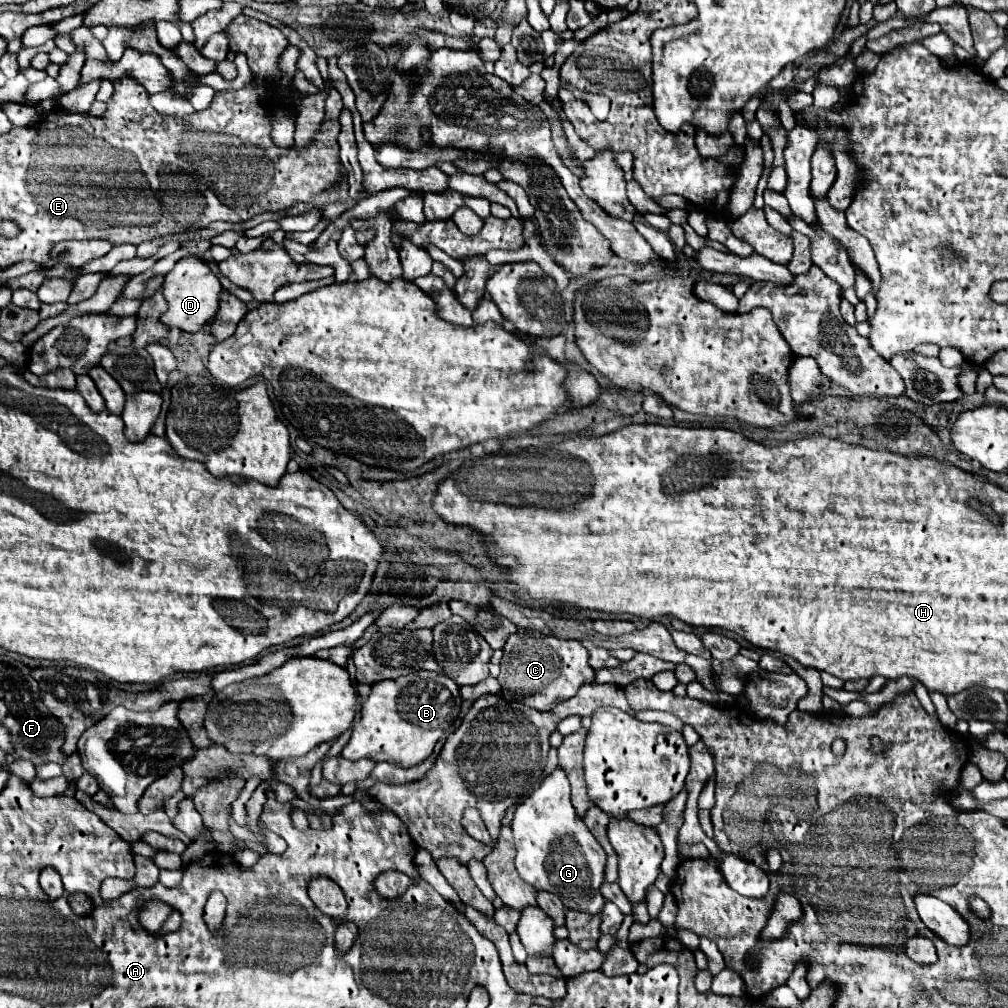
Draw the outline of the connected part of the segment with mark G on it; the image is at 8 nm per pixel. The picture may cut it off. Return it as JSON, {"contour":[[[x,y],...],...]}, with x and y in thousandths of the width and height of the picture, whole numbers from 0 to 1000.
{"contour":[[[553,761],[535,783],[527,787],[511,803],[507,816],[511,832],[511,862],[515,870],[531,882],[551,886],[563,902],[576,906],[596,906],[600,892],[594,884],[602,848],[590,834],[582,818],[574,813],[566,799],[566,781],[561,765]]]}

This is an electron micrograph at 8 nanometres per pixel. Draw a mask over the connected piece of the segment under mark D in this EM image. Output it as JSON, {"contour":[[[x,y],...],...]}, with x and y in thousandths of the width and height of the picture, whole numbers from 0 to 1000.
{"contour":[[[195,255],[180,257],[164,273],[164,279],[162,279],[166,311],[162,311],[160,318],[168,324],[176,324],[180,328],[193,330],[213,314],[213,311],[217,307],[217,291],[219,291],[219,281],[203,259],[199,259]]]}

